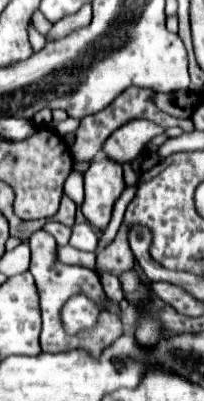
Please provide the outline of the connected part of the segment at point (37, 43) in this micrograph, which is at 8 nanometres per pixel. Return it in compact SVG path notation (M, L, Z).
M32 21L29 23L28 27L28 35L29 35L29 41L31 43L31 46L34 50L34 52L39 52L41 49L44 48L46 44L46 38L45 36L41 35L33 26Z

